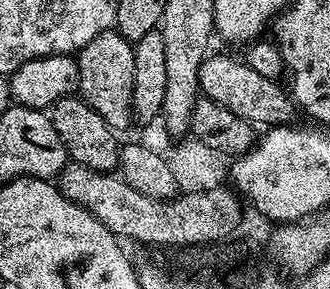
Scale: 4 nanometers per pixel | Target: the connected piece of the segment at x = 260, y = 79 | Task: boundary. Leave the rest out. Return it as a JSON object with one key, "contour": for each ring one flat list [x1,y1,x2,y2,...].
{"contour":[[211,53,200,64,200,76,198,77,198,89,207,98,211,98,216,104,220,104,224,108,228,108,228,112,236,112,246,122,257,124,262,128,272,126,284,126,295,121,296,107,294,99,285,89,278,87,279,83,268,76,260,76,260,72,256,72,250,66,247,66,241,57,229,58,226,54]]}

